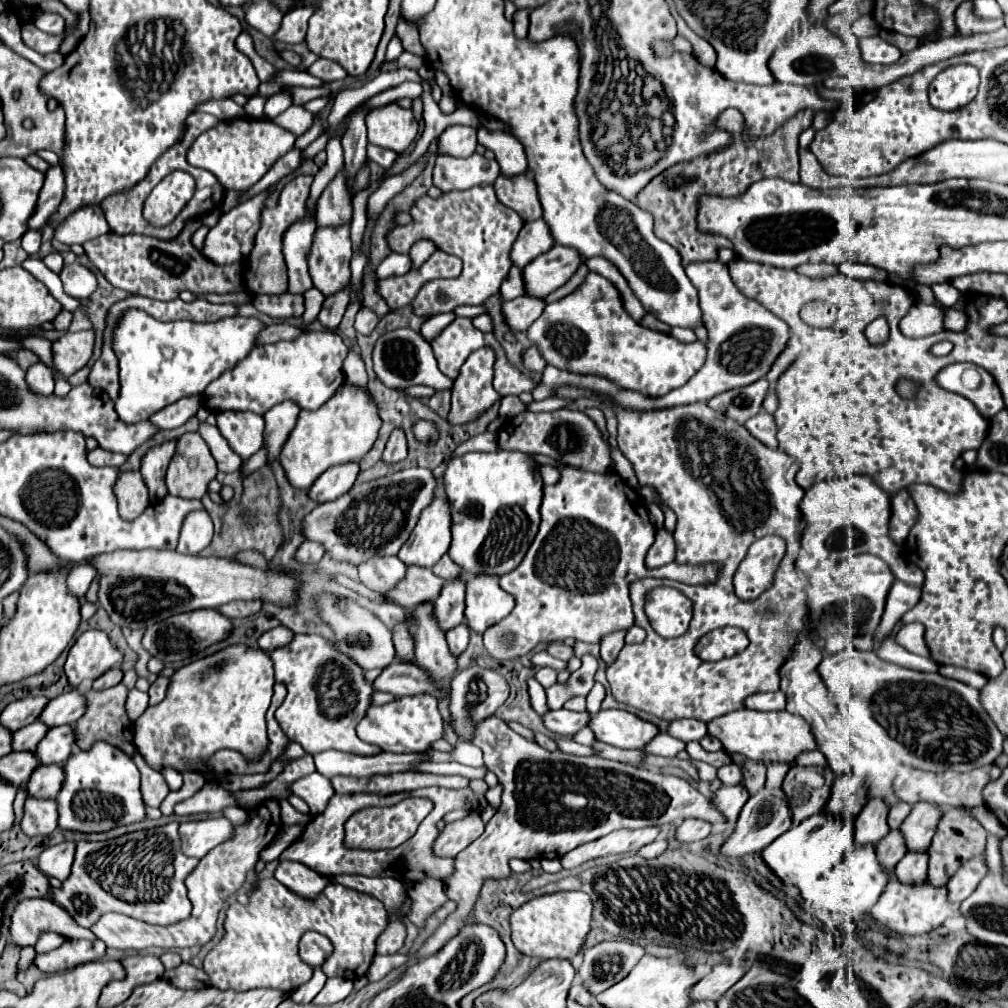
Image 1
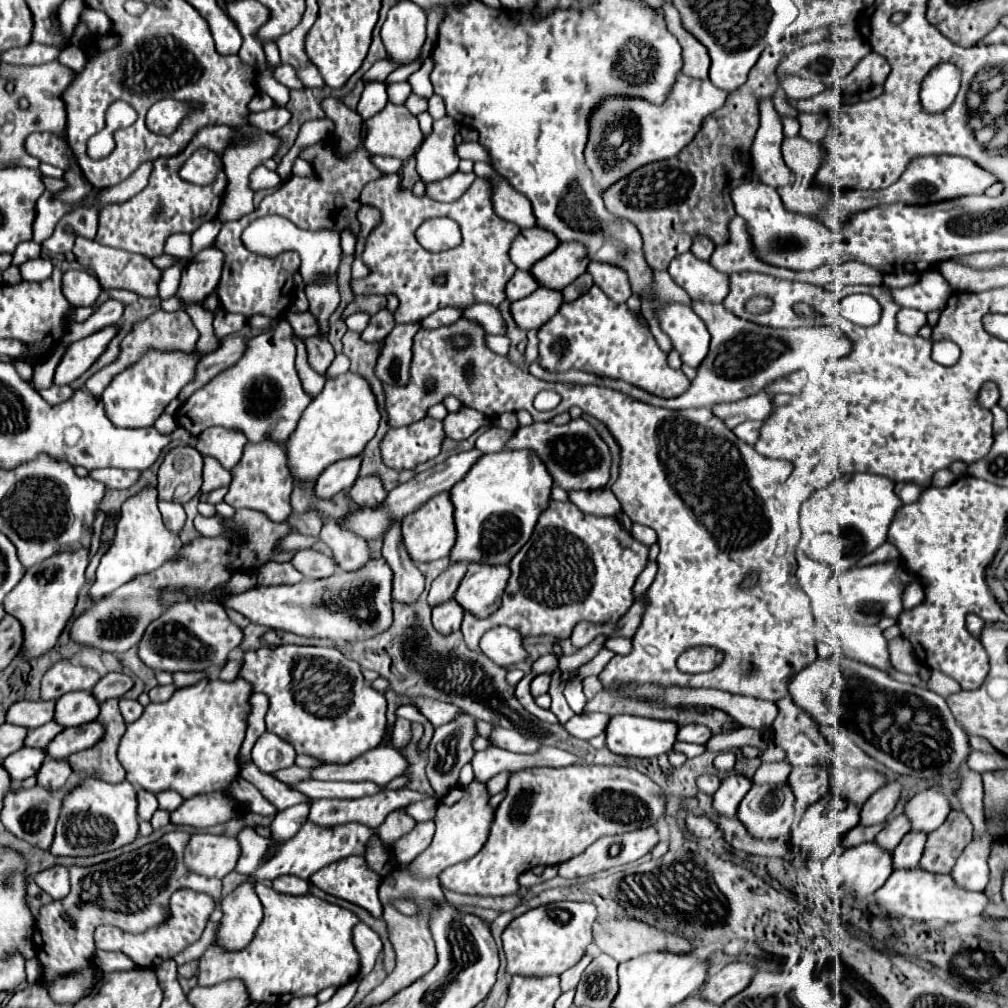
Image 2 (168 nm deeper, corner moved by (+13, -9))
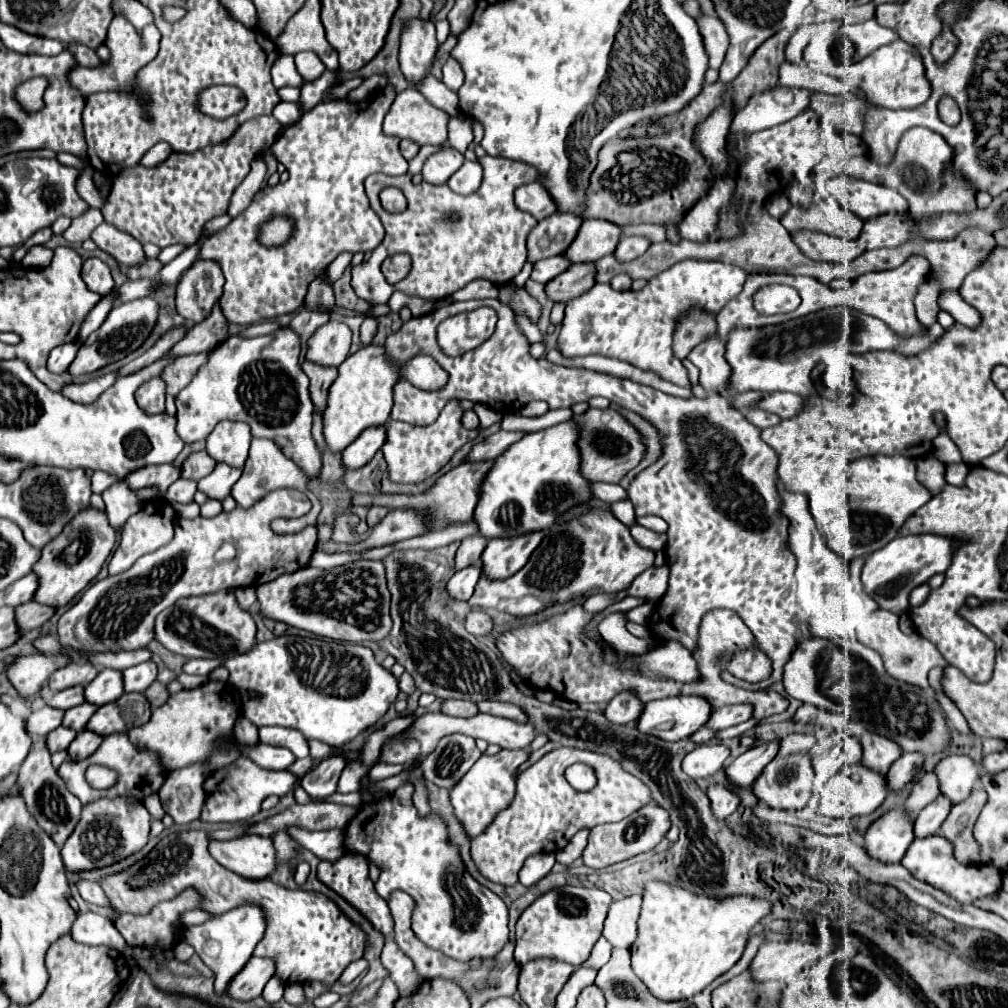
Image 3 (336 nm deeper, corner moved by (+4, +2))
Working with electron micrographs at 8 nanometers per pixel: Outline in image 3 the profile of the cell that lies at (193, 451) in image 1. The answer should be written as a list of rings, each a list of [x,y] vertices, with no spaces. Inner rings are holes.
[[[198,451],[192,453],[184,465],[182,465],[182,477],[184,479],[192,479],[192,481],[200,481],[202,477],[210,475],[216,467],[216,461],[212,457],[208,457],[206,451]]]

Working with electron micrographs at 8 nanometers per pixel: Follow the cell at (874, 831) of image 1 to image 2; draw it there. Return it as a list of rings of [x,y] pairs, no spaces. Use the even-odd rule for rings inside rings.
[[[885,784],[879,788],[863,806],[861,806],[861,826],[881,824],[885,822],[885,816],[895,808],[899,800],[899,786],[897,784]]]

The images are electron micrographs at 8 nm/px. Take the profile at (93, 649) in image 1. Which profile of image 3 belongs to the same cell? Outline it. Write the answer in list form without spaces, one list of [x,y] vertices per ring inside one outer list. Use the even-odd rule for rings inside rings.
[[[70,663],[62,669],[58,669],[56,673],[52,673],[50,677],[50,689],[54,693],[64,691],[68,687],[74,685],[86,685],[88,681],[92,681],[96,677],[96,667],[90,663]]]

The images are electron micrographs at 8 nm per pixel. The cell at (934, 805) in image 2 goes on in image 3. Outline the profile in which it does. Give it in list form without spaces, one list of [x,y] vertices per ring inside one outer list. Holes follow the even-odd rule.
[[[946,755],[934,771],[940,779],[940,791],[952,803],[964,801],[972,793],[974,783],[982,777],[982,767],[968,755]]]

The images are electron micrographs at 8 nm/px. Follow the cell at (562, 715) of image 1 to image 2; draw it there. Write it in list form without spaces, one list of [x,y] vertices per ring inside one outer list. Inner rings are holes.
[[[585,712],[585,714],[575,714],[571,720],[563,724],[563,728],[571,734],[577,736],[579,740],[589,740],[593,736],[603,734],[603,728],[607,726],[609,716],[607,714],[595,714],[595,712]]]

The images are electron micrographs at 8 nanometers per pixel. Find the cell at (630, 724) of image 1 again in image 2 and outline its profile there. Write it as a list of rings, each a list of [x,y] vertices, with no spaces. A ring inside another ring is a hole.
[[[613,716],[605,728],[605,744],[613,754],[651,758],[671,750],[677,724],[637,716]]]

